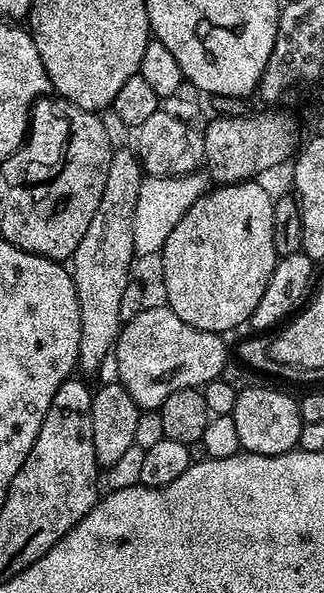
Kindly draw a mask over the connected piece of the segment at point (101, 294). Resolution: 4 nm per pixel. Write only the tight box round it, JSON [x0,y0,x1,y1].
[72,147,144,372]

